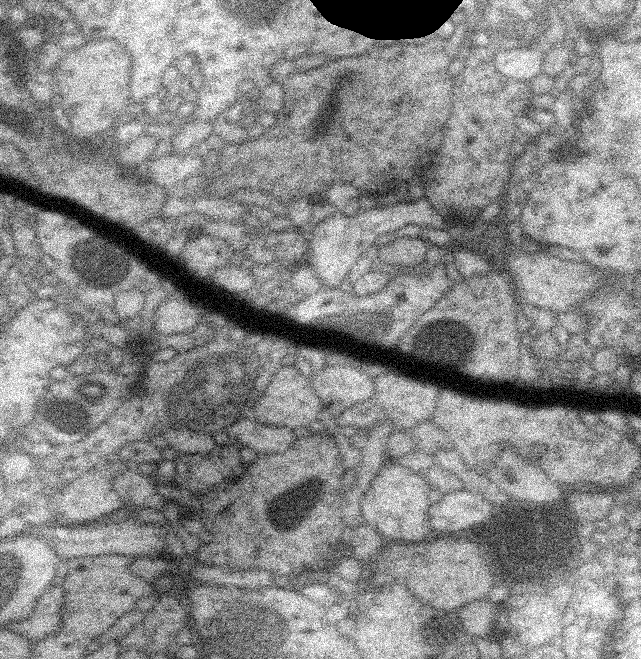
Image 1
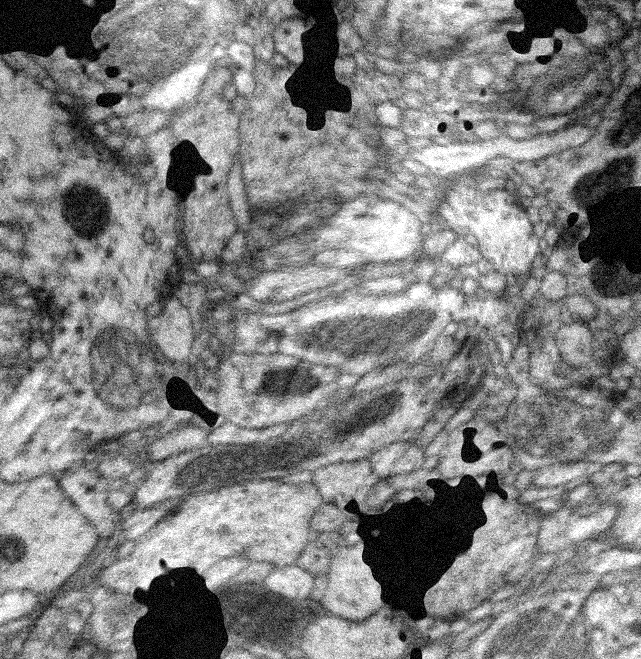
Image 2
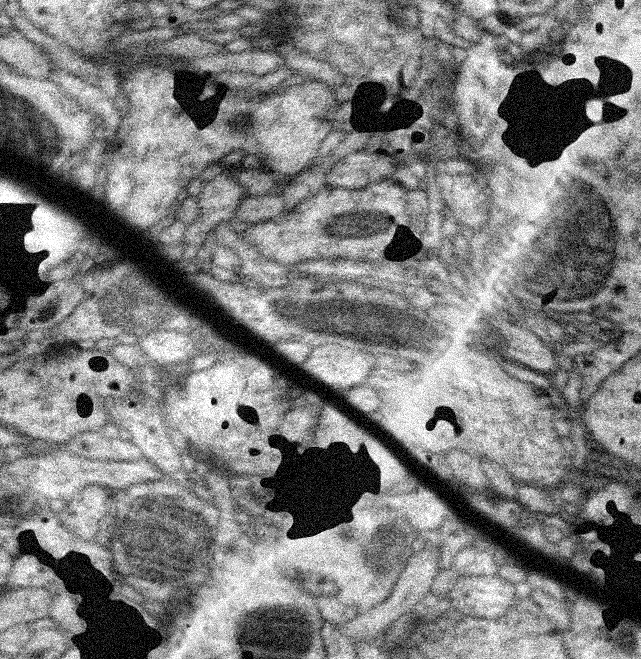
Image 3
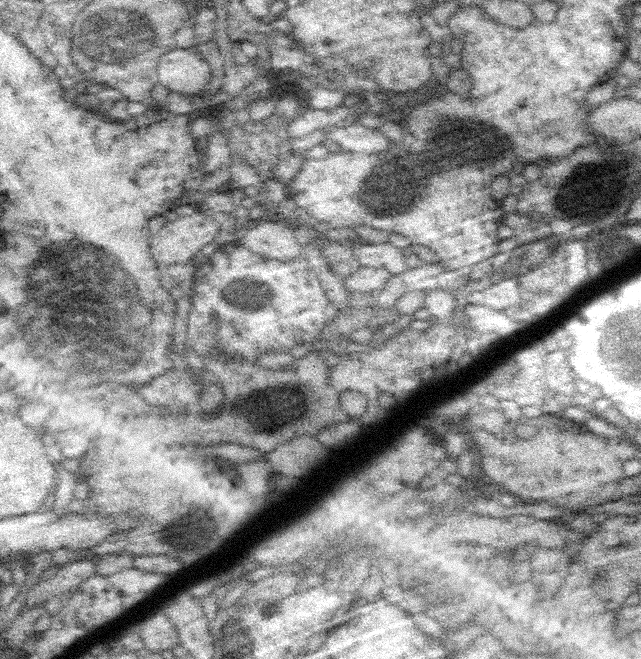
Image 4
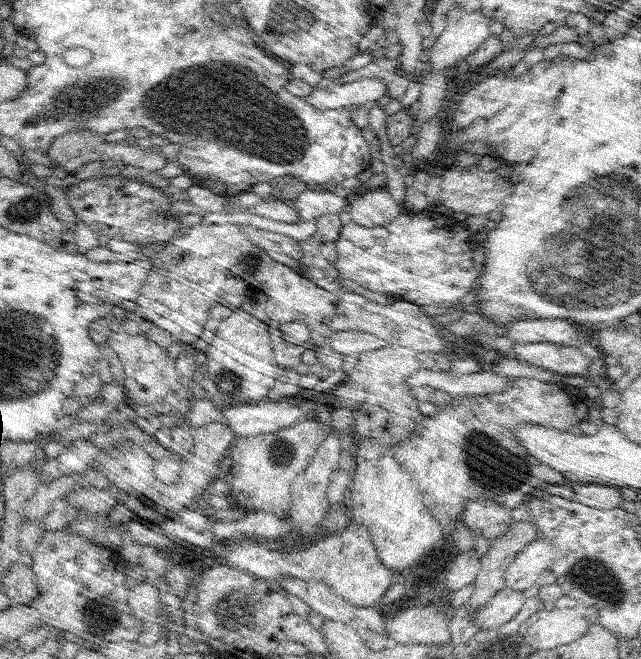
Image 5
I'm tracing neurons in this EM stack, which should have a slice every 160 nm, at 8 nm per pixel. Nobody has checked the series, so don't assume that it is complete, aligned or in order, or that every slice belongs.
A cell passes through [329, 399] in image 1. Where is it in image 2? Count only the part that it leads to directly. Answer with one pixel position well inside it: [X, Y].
[396, 459]

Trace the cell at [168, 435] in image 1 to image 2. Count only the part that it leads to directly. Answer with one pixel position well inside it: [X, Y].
[557, 476]

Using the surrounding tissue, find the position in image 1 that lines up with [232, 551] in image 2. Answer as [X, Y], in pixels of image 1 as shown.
[531, 478]

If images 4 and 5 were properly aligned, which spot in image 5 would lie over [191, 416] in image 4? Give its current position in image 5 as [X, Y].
[496, 335]

